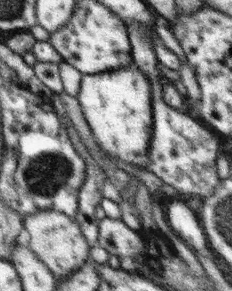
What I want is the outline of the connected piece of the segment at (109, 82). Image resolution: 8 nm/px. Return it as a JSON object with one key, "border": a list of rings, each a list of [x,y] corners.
{"border":[[[134,61],[116,70],[83,75],[80,92],[76,98],[80,102],[94,140],[105,154],[146,169],[153,121],[152,94],[151,80]]]}

